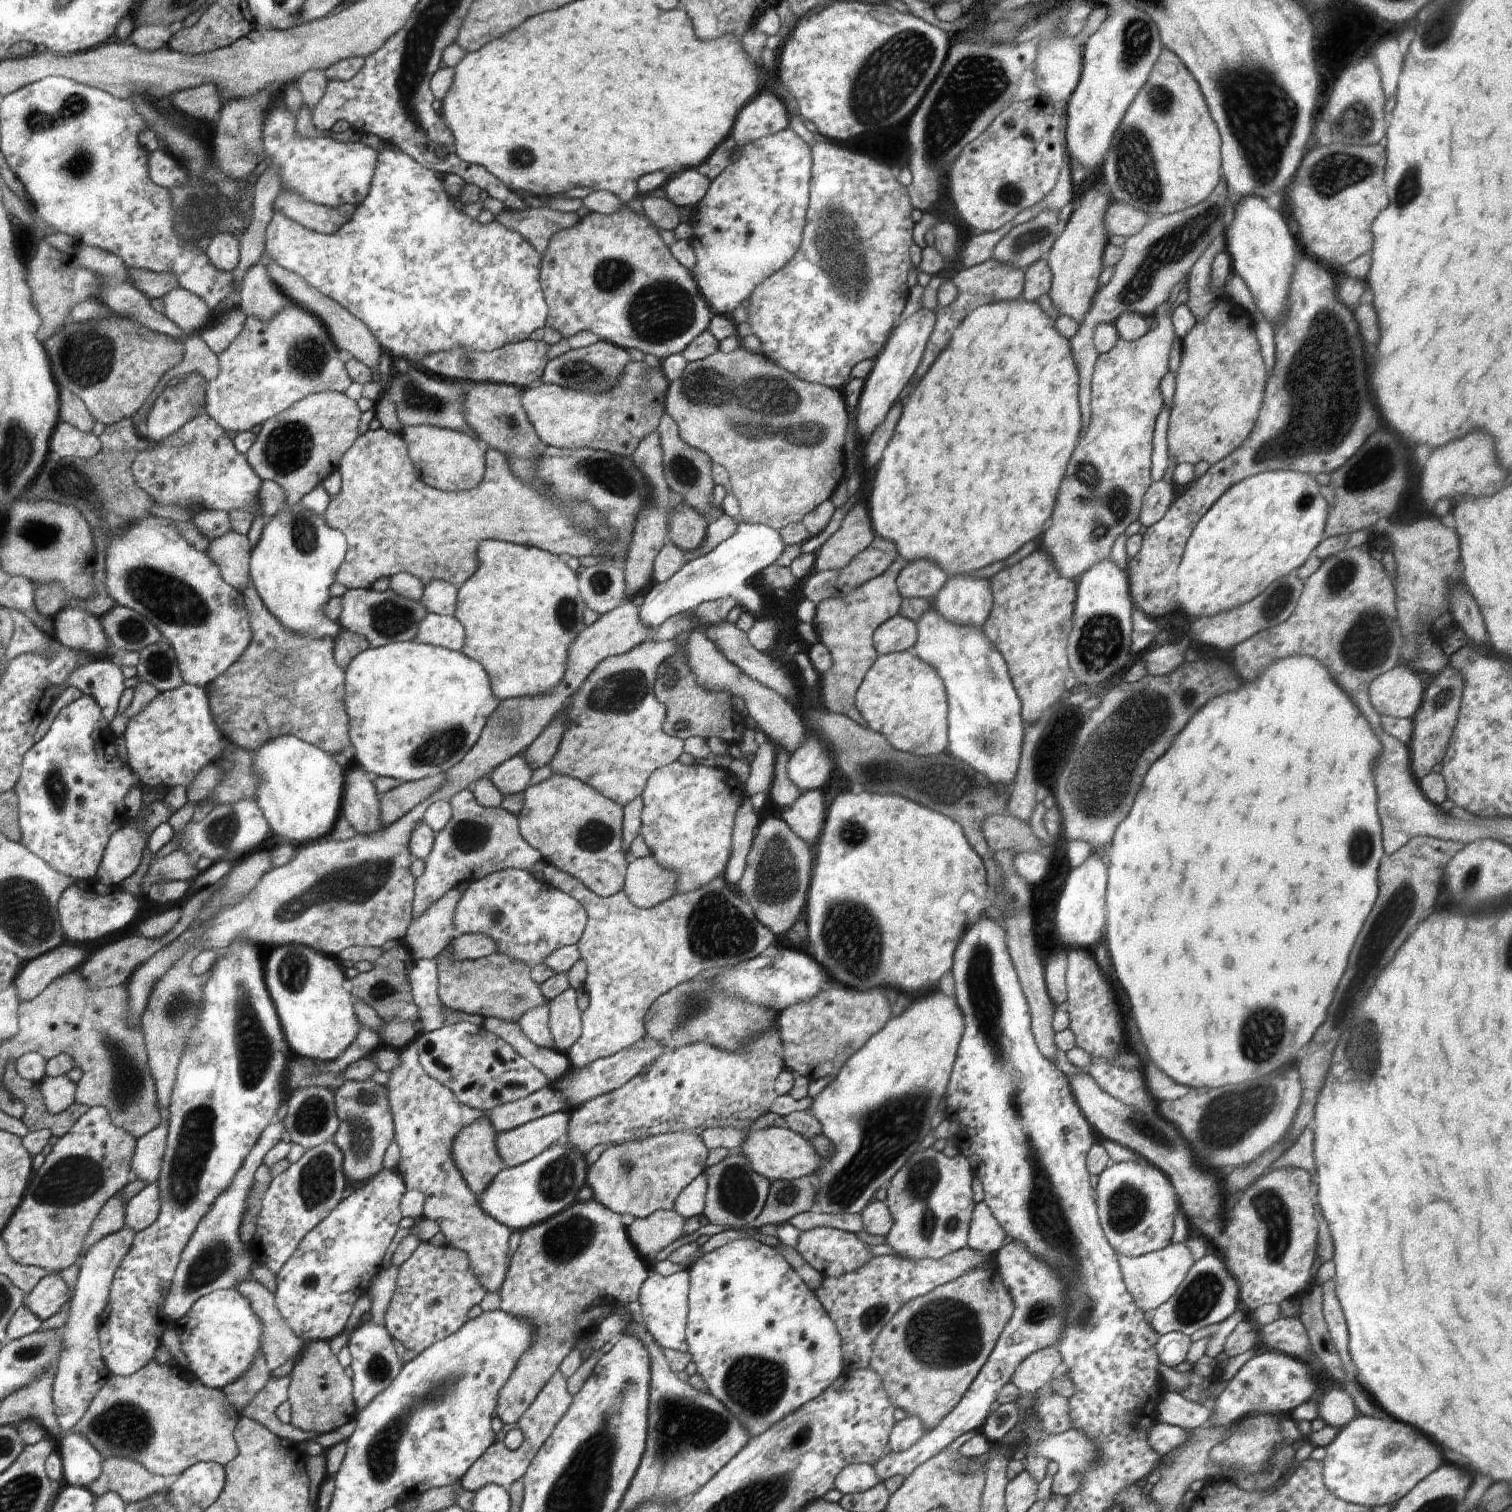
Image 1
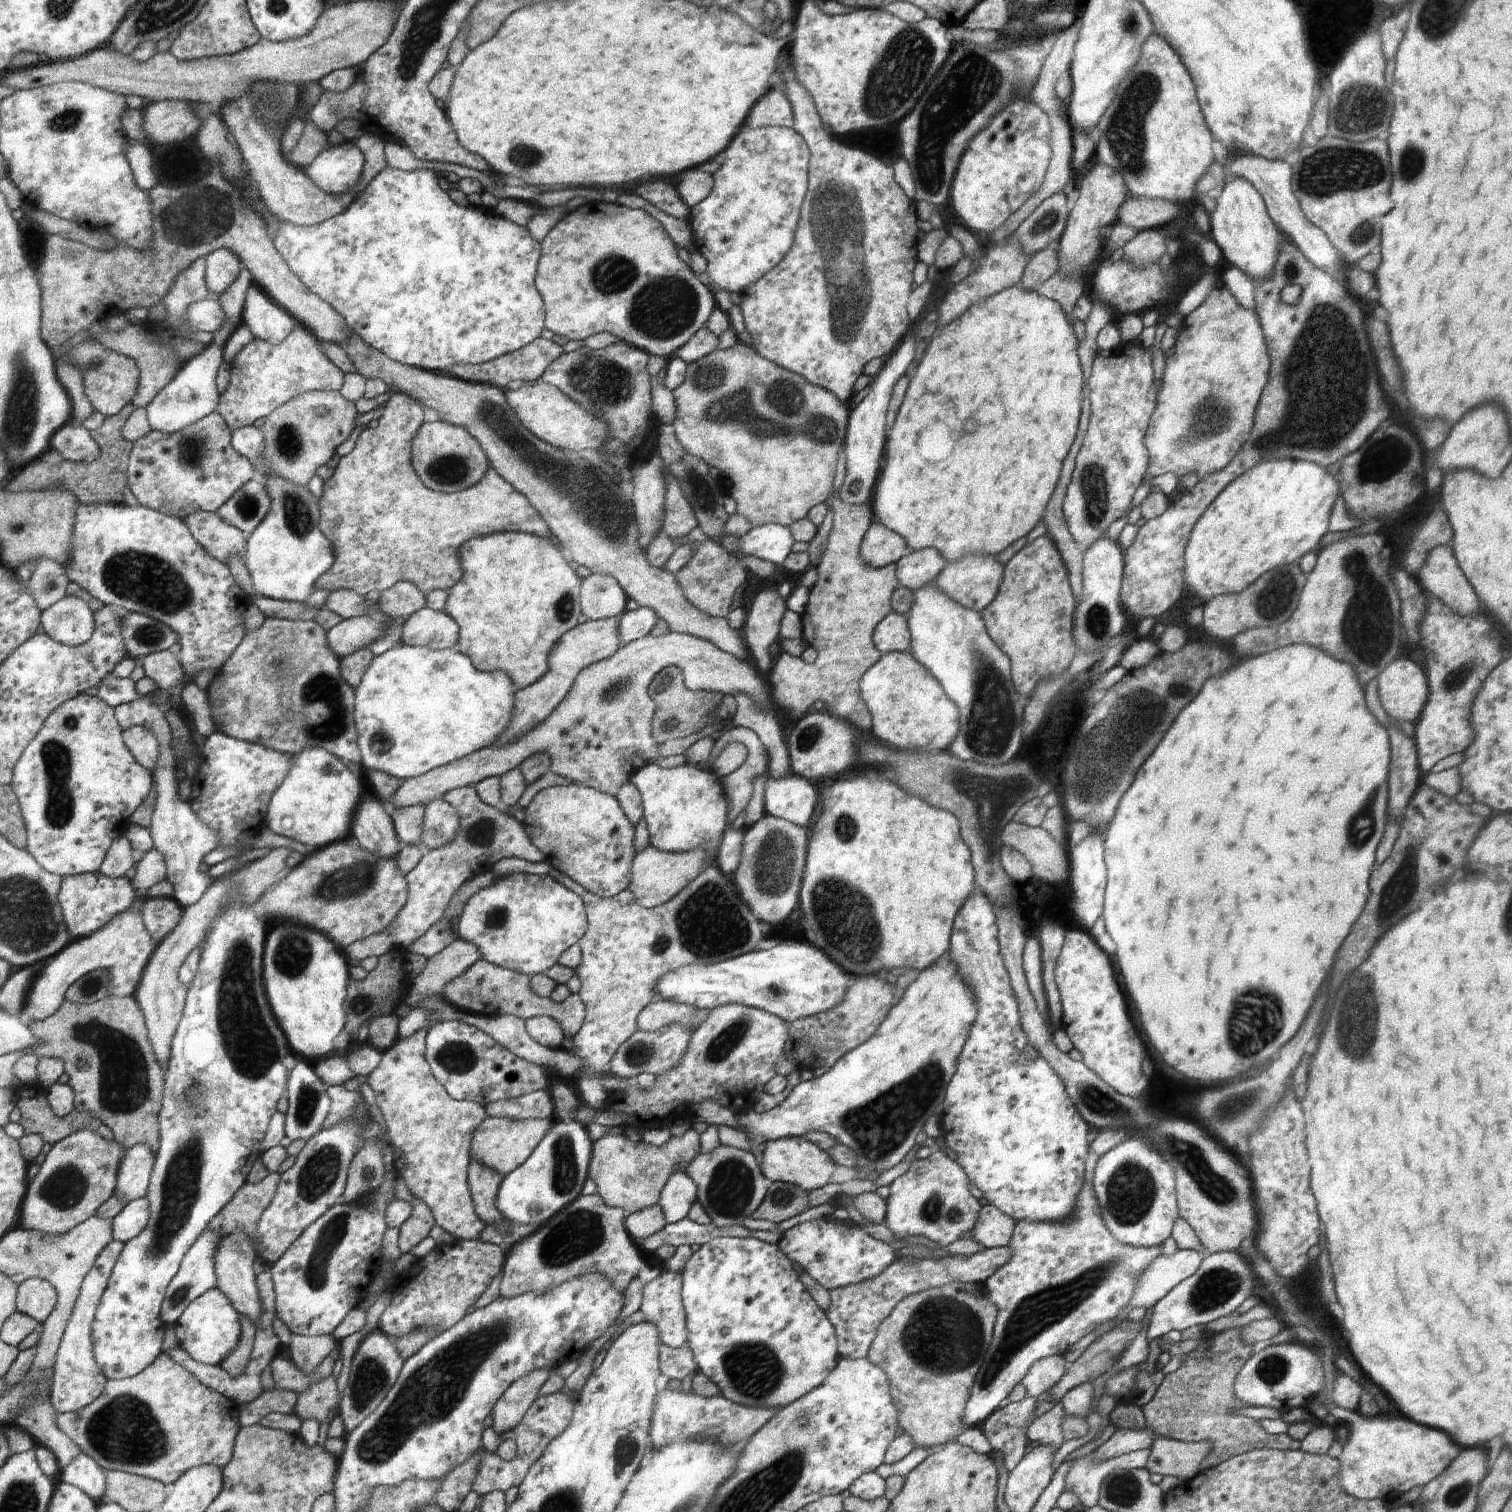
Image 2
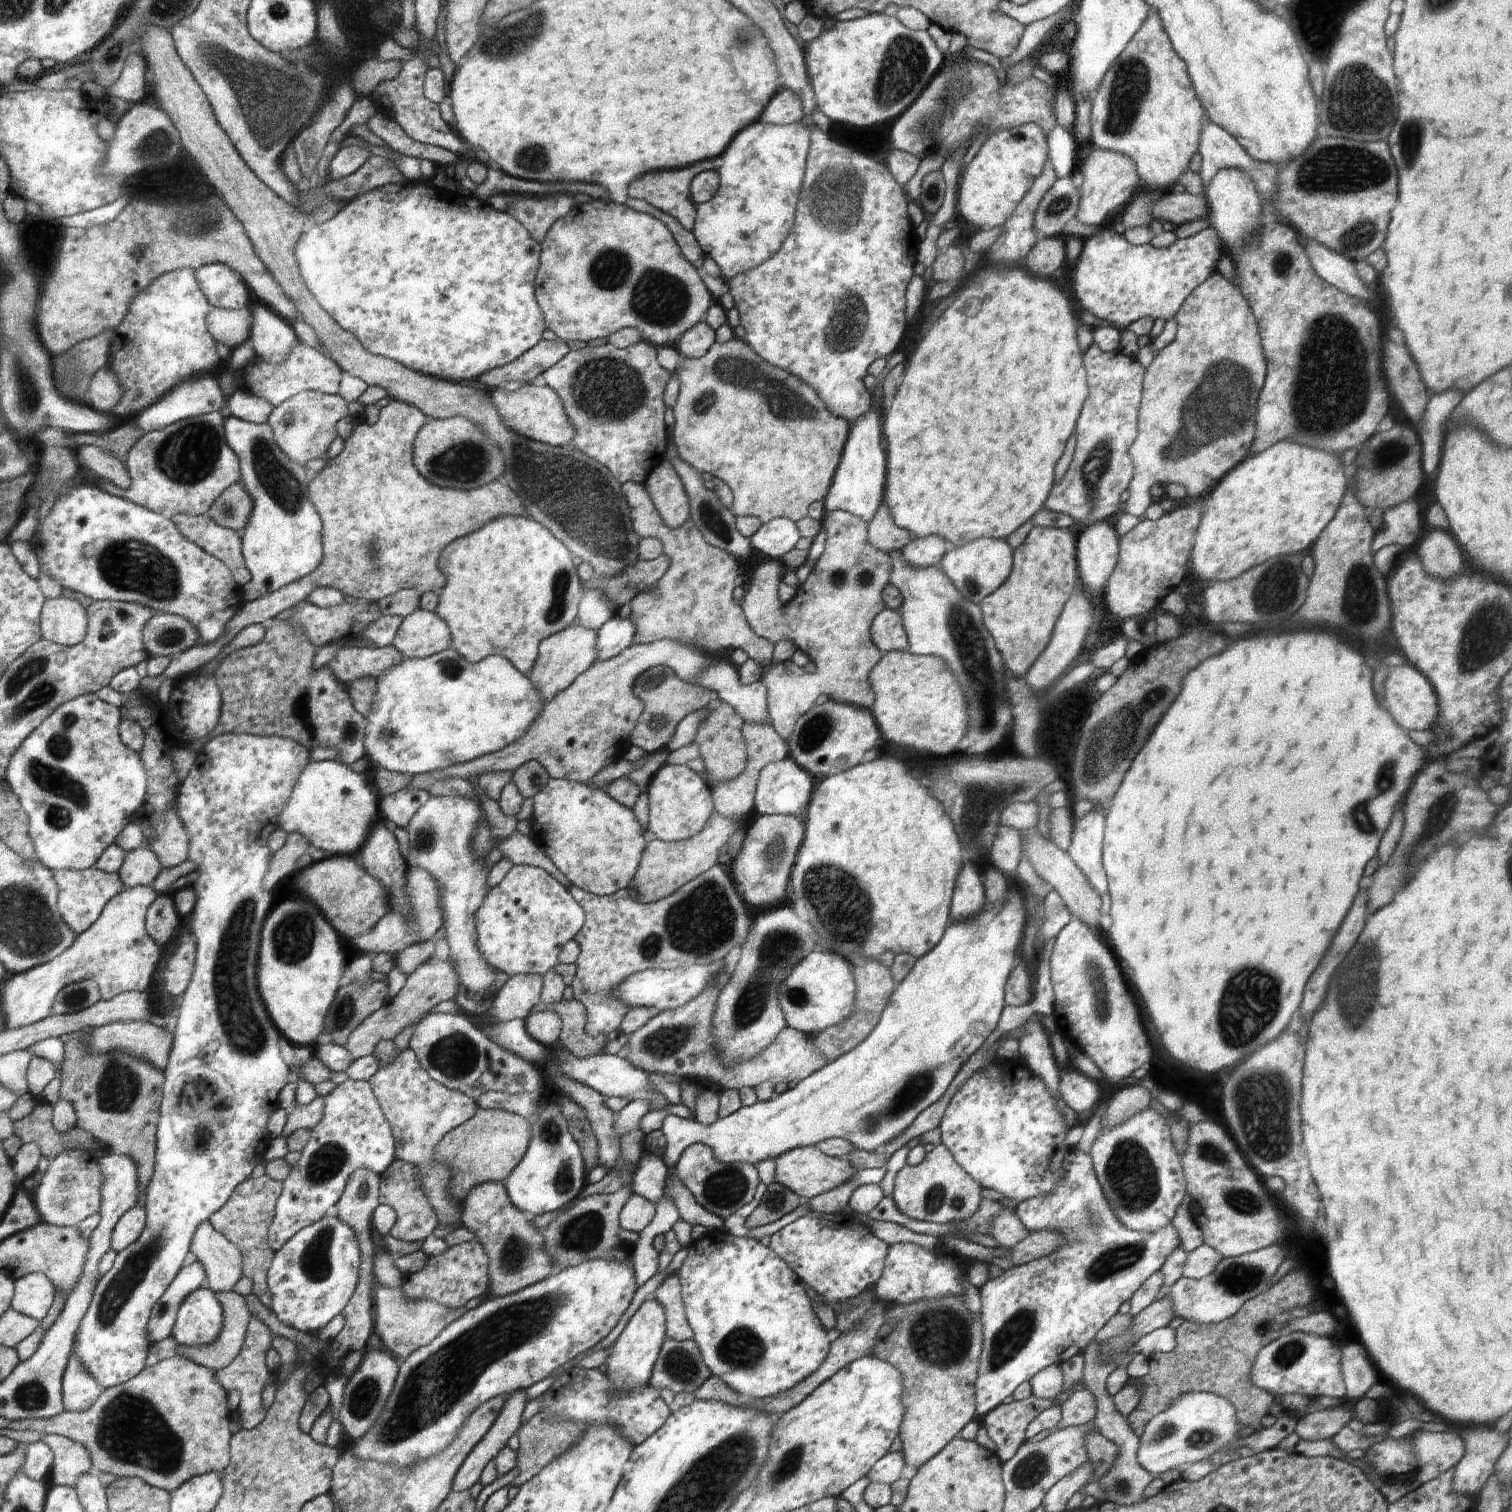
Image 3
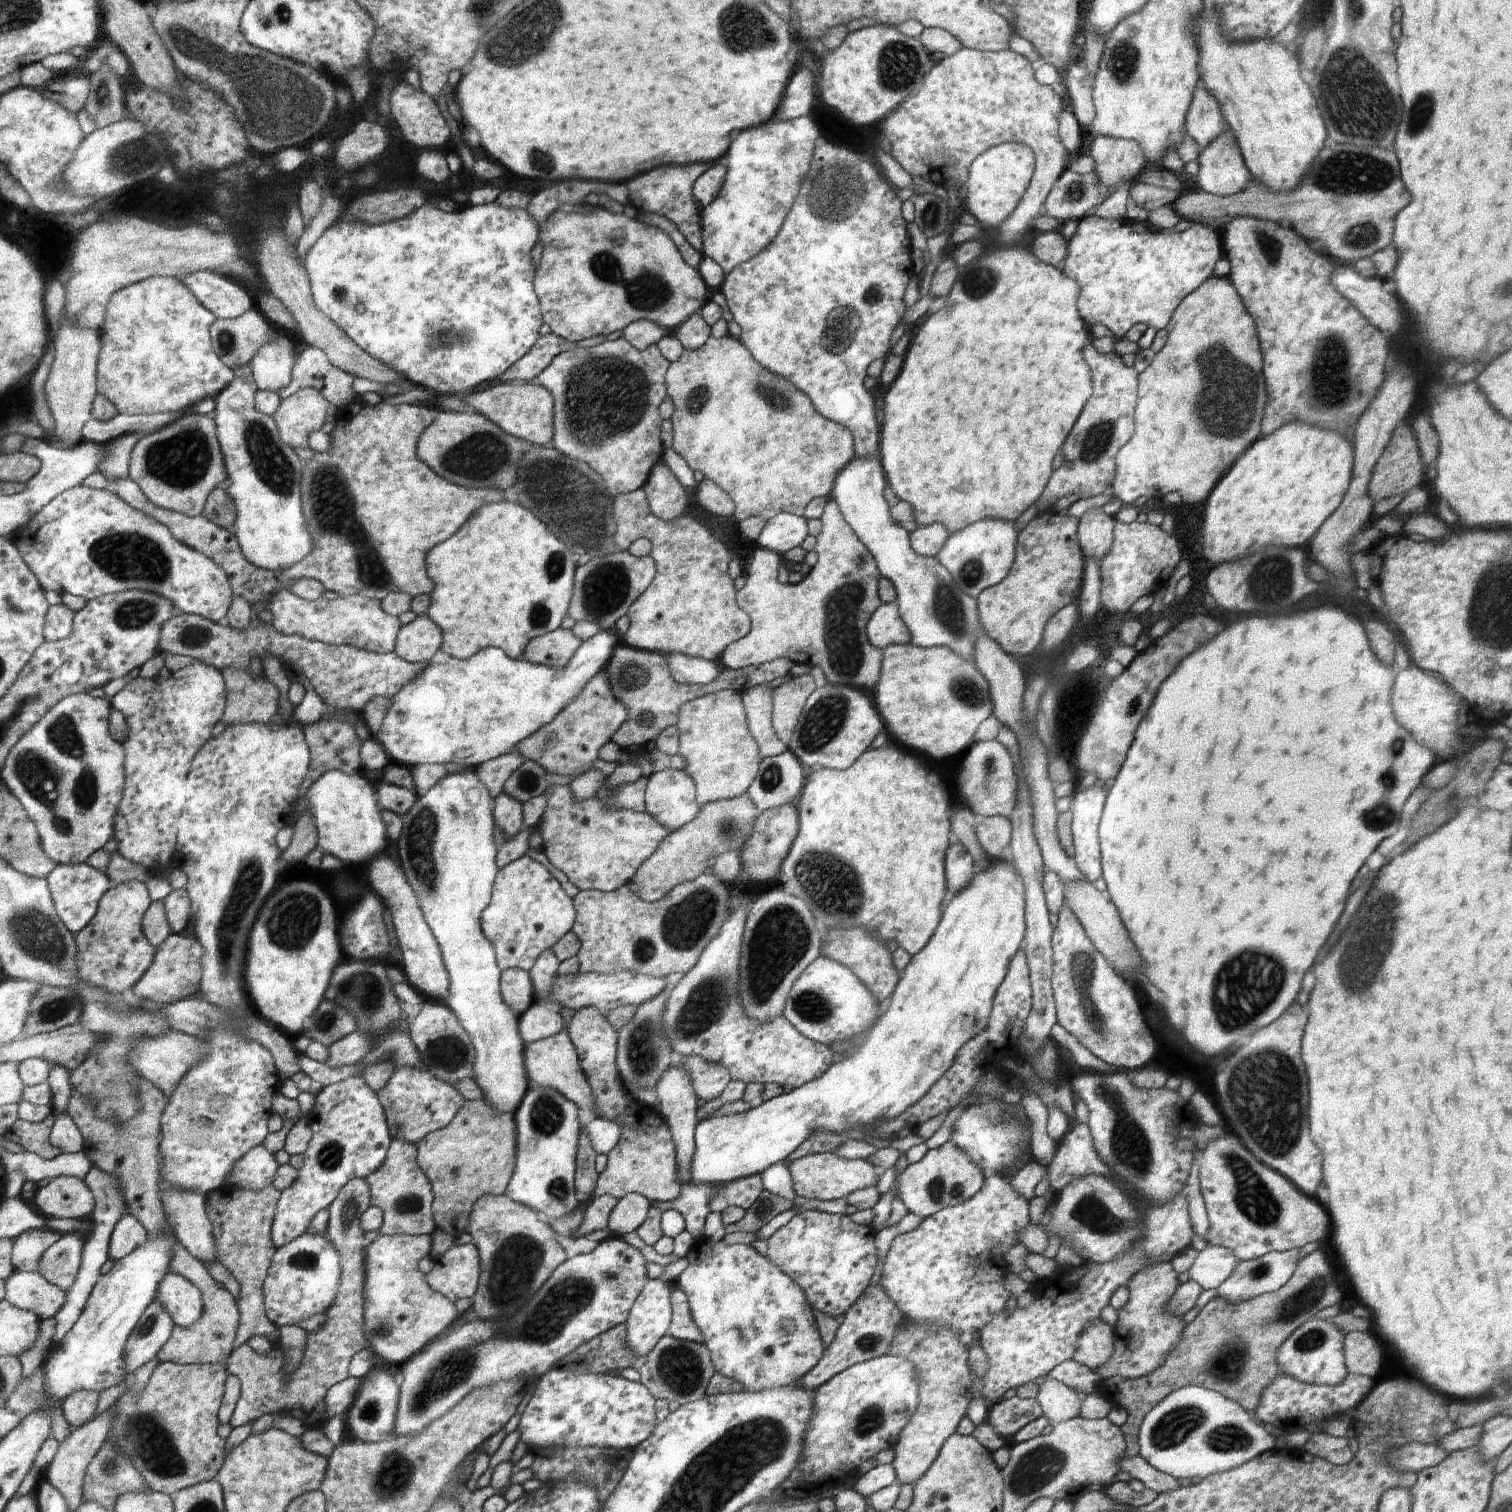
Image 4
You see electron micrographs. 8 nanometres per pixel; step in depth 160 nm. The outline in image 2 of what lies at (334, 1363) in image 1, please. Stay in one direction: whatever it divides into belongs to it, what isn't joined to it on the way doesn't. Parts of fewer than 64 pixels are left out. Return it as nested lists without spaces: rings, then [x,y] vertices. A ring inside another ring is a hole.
[[[292,1334],[286,1347],[287,1356],[303,1371],[320,1369],[324,1360],[338,1346],[338,1341],[333,1335],[310,1336]],[[331,1374],[308,1392],[298,1394],[293,1416],[296,1421],[315,1418],[321,1424],[330,1414],[333,1414],[333,1419],[338,1417],[336,1408],[339,1408],[340,1399],[336,1390],[336,1378]]]

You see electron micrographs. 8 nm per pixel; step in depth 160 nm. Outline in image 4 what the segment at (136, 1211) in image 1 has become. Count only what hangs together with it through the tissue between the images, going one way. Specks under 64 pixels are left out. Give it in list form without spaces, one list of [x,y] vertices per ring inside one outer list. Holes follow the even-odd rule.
[[[126,1214],[118,1219],[109,1240],[109,1256],[115,1261],[128,1257],[133,1250],[145,1244],[148,1231],[134,1215]]]

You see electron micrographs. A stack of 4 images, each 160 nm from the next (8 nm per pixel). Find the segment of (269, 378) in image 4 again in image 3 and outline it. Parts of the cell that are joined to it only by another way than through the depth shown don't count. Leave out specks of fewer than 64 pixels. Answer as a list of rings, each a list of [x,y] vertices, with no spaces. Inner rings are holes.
[[[264,304],[254,305],[250,316],[249,338],[255,355],[268,364],[284,364],[299,340],[293,324]]]

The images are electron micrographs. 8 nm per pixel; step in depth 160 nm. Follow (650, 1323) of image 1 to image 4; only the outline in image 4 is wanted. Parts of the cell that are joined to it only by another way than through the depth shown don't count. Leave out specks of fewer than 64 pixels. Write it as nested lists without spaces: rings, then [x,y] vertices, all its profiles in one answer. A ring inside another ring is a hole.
[[[675,1284],[672,1287],[672,1324],[668,1334],[674,1338],[705,1344],[704,1332],[695,1322],[689,1306],[689,1295]]]

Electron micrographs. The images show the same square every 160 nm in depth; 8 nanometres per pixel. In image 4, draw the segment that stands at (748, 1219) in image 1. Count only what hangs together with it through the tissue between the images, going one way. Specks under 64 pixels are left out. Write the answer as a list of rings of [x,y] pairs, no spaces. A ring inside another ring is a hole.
[[[670,1067],[658,1081],[654,1090],[657,1095],[658,1112],[667,1121],[670,1127],[674,1146],[676,1149],[675,1159],[678,1163],[679,1180],[682,1184],[687,1183],[692,1177],[692,1160],[696,1156],[695,1126],[699,1123],[697,1117],[698,1094],[693,1089],[691,1076],[680,1067]],[[760,1175],[744,1177],[738,1181],[731,1181],[723,1185],[711,1201],[711,1208],[714,1212],[722,1212],[731,1206],[740,1206],[748,1210],[763,1189],[763,1180]]]

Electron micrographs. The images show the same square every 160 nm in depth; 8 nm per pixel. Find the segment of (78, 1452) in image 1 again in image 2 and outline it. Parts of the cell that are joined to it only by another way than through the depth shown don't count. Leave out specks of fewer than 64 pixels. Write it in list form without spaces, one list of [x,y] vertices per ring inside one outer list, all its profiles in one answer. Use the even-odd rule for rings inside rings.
[[[80,1454],[64,1468],[61,1476],[64,1483],[70,1483],[85,1492],[96,1506],[102,1504],[106,1492],[106,1475],[105,1470],[93,1458]]]

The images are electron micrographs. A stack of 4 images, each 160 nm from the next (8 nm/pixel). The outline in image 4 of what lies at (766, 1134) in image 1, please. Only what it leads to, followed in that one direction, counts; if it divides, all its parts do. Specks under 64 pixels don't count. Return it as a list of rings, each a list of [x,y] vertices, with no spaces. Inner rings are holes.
[[[816,1153],[788,1164],[794,1192],[804,1198],[838,1200],[854,1191],[873,1187],[879,1180],[875,1164],[862,1159],[847,1159],[836,1153]]]

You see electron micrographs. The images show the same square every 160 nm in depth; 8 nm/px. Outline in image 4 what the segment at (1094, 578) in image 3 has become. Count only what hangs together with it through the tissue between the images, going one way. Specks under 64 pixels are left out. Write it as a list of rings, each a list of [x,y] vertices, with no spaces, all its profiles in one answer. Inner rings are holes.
[[[1102,507],[1087,510],[1080,518],[1077,537],[1084,558],[1099,560],[1110,550],[1115,519]]]

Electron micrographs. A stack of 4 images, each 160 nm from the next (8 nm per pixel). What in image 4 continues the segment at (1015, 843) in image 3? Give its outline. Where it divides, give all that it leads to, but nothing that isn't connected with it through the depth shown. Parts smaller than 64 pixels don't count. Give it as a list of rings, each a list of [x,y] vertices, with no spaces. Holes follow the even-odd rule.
[[[1000,815],[980,818],[975,828],[975,835],[980,846],[992,860],[1003,858],[1011,839],[1011,832],[1011,822]]]

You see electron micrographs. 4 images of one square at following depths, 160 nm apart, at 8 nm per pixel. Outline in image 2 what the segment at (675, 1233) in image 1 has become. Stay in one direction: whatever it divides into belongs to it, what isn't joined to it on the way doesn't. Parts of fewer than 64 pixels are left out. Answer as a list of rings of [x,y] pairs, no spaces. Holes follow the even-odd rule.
[[[653,1204],[645,1209],[631,1212],[626,1218],[625,1225],[626,1230],[629,1230],[629,1233],[641,1244],[647,1236],[662,1230],[662,1227],[666,1225],[665,1215],[661,1206]]]

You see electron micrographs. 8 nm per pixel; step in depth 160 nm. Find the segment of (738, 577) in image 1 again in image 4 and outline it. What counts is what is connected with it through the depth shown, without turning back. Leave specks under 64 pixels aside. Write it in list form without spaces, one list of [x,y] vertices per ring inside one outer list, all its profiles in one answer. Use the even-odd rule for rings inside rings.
[[[781,512],[767,521],[758,535],[757,542],[762,549],[784,554],[799,547],[808,534],[808,520],[804,516]],[[600,629],[588,641],[581,642],[580,648],[563,667],[513,659],[500,647],[480,649],[464,660],[449,657],[446,662],[440,663],[434,659],[416,681],[392,697],[393,703],[383,718],[380,730],[372,736],[383,746],[391,762],[406,767],[416,763],[442,765],[450,762],[464,768],[477,768],[490,759],[514,752],[514,748],[526,737],[551,723],[582,694],[590,680],[604,670],[619,643],[622,643],[622,637],[617,632]]]

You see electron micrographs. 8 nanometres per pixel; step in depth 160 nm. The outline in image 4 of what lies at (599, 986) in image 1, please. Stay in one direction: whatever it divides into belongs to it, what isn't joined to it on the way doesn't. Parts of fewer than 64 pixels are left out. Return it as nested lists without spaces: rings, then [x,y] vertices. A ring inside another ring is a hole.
[[[712,871],[702,874],[692,882],[676,885],[669,890],[660,901],[646,902],[632,889],[630,883],[620,889],[606,892],[586,889],[573,898],[578,902],[578,922],[573,922],[574,934],[581,940],[579,974],[582,973],[613,973],[614,971],[629,970],[635,973],[652,975],[666,979],[674,973],[681,976],[689,972],[697,964],[701,952],[709,942],[720,933],[720,928],[729,916],[729,900],[726,885],[723,885]]]

